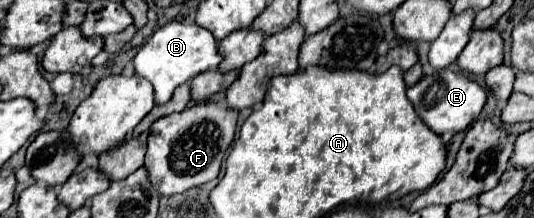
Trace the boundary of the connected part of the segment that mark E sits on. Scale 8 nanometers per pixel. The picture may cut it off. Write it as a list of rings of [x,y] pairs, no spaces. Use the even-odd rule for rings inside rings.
[[[452,69],[434,71],[432,75],[424,75],[414,87],[406,91],[410,103],[414,105],[420,119],[436,133],[458,133],[466,131],[474,119],[480,115],[484,103],[486,103],[486,91],[478,87],[474,81],[470,81],[464,73],[456,73]]]

